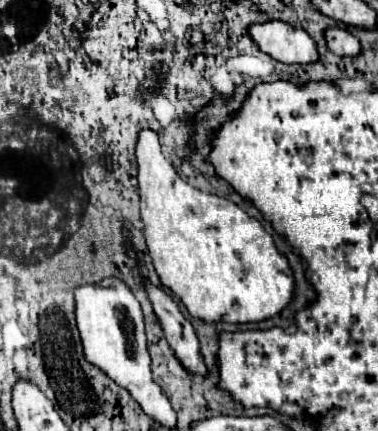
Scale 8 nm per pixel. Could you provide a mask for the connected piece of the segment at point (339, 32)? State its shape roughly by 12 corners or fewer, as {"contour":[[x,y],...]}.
{"contour":[[340,27],[324,31],[334,55],[358,55],[360,41]]}

